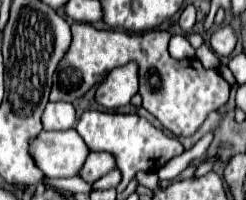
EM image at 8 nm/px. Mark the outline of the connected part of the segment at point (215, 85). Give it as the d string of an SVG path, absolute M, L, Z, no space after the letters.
M72 23L72 43L66 55L60 59L58 69L52 77L50 101L76 101L88 89L104 81L106 73L126 61L136 61L146 73L146 91L142 95L142 107L148 109L164 129L176 137L192 135L210 111L218 111L230 93L230 85L220 77L218 71L206 71L198 59L176 61L168 55L168 31L146 31L126 33L114 29L96 29L88 23Z

